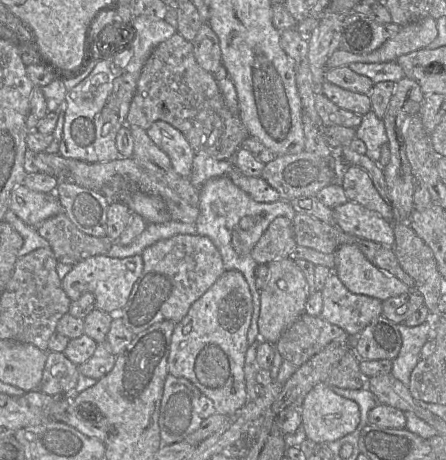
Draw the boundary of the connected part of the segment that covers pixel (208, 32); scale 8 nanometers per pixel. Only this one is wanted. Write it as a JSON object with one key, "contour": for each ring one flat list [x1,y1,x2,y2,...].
{"contour":[[202,23,192,45,198,65,205,71,214,74,222,65,222,54,218,36,208,23]]}

